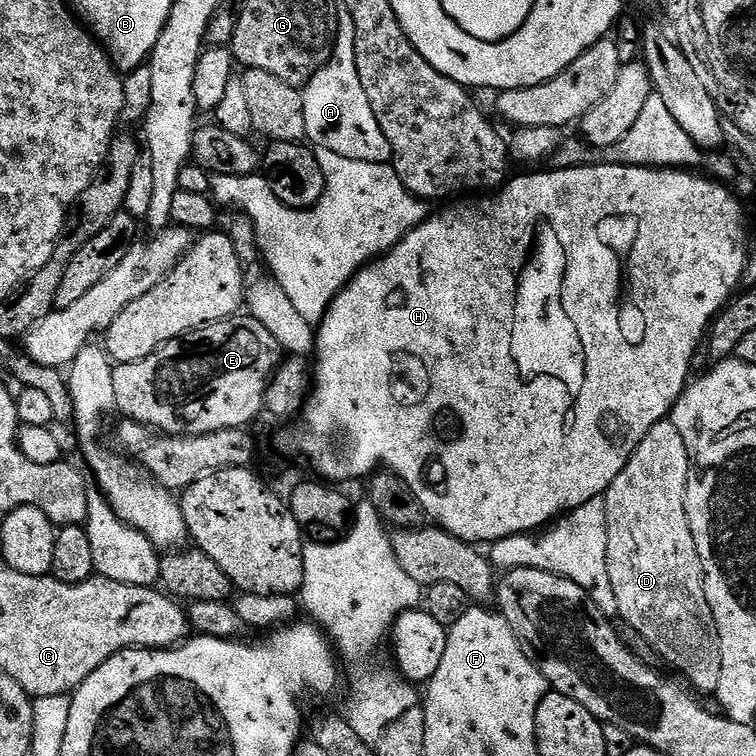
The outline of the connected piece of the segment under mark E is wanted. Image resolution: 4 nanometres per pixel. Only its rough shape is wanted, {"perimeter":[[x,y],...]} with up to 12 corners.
{"perimeter":[[237,314],[112,369],[121,417],[247,429],[281,363]]}

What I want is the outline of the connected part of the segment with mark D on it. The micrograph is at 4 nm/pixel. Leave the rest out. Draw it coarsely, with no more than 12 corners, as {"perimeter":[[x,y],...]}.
{"perimeter":[[671,419],[603,495],[619,619],[697,693],[722,650]]}

